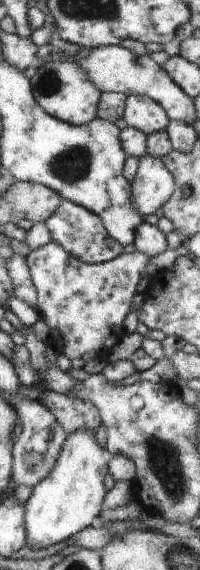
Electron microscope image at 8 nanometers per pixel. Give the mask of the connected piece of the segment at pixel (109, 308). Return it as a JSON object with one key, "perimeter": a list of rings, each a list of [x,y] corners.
{"perimeter":[[[50,242],[27,255],[25,261],[29,267],[32,283],[37,291],[37,307],[43,321],[51,331],[57,331],[57,341],[52,345],[69,358],[81,359],[87,362],[90,359],[106,358],[113,345],[120,343],[127,333],[124,332],[125,317],[133,310],[133,298],[137,294],[137,285],[146,274],[146,267],[151,257],[134,251],[122,253],[116,259],[99,263],[87,264],[73,258],[65,252],[59,243]]]}

